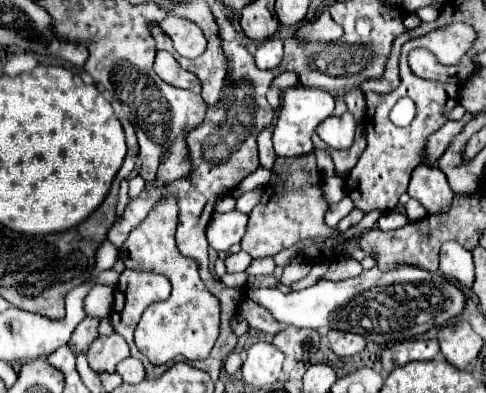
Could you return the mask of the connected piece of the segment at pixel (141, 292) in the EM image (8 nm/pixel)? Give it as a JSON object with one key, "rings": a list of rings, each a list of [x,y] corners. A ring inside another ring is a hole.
{"rings":[[[125,268],[123,274],[119,276],[119,282],[115,288],[115,302],[113,302],[115,310],[111,318],[113,318],[115,332],[121,334],[129,344],[131,356],[139,360],[145,358],[133,342],[133,332],[143,310],[157,300],[165,300],[167,296],[169,296],[169,282],[161,274],[155,274],[149,270]]]}

